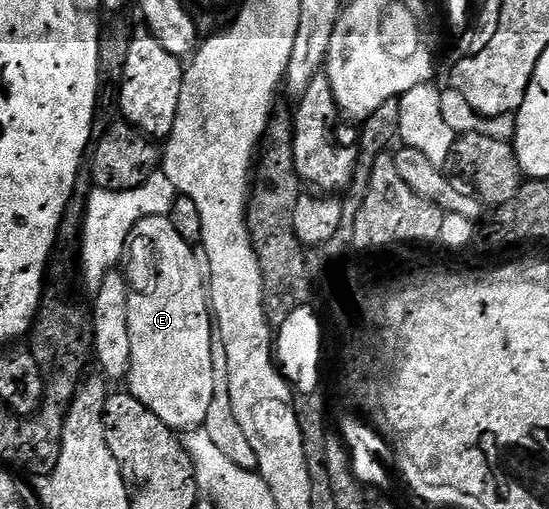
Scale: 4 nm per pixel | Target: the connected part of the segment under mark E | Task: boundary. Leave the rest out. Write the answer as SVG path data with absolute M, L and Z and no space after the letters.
M152 215L135 225L129 235L125 277L129 281L127 329L131 333L131 365L127 376L128 394L134 395L159 421L178 433L205 426L207 408L215 397L215 373L211 369L211 337L215 323L207 294L207 279L202 264L193 256L194 248L171 225L168 217Z

